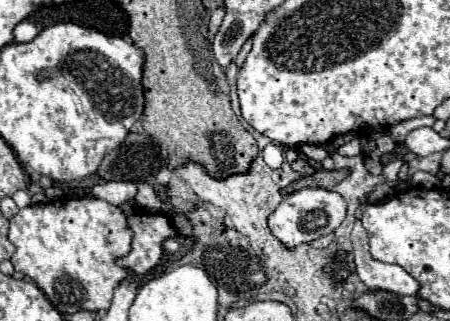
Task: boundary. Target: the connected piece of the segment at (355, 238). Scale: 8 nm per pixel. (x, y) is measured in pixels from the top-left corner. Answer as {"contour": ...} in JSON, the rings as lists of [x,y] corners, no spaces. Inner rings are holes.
{"contour":[[[360,220],[354,222],[350,240],[354,248],[352,252],[354,252],[356,274],[368,288],[386,288],[390,292],[396,292],[398,296],[418,296],[420,290],[418,280],[412,278],[402,266],[386,264],[372,258],[368,250],[368,236]]]}

